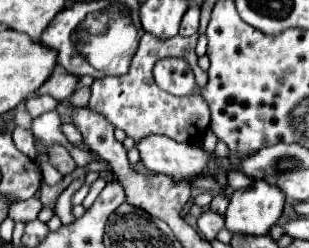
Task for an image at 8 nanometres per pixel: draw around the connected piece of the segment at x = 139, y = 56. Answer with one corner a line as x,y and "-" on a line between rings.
144,34
140,38
140,46
130,62
130,70
124,76
106,76
100,80
94,80
94,84
90,86
90,102
88,102
88,110
102,114
106,120
110,120
110,124
114,128
122,128
126,132
126,136
130,136
134,142
140,142
142,138
150,136
150,134
162,134
168,138
174,138
176,142
190,142
190,144
198,144
204,138
204,132
208,130
210,124
210,108
206,104
206,100
194,92
190,96
174,96
168,94
164,90
160,90
154,82
152,76
152,68
158,60
162,58
182,58
190,64
194,78
196,78
196,86
202,88
208,82
208,74
200,70
198,66
198,58
196,58
196,40
198,34
184,38
184,36
174,36
172,40
154,40
154,36

